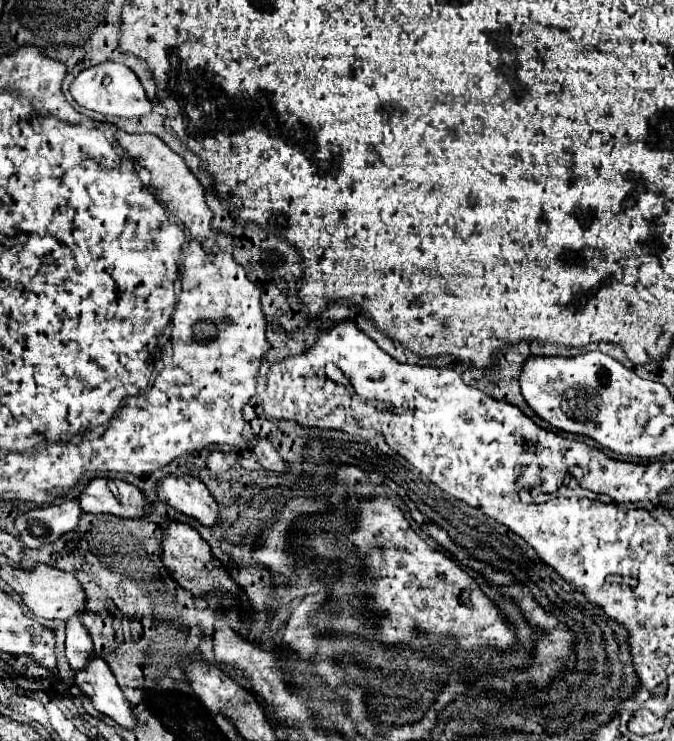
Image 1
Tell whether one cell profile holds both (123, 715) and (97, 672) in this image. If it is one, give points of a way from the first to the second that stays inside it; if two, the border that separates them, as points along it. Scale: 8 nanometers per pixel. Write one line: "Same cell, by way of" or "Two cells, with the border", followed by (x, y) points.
Same cell, by way of (110, 707)

